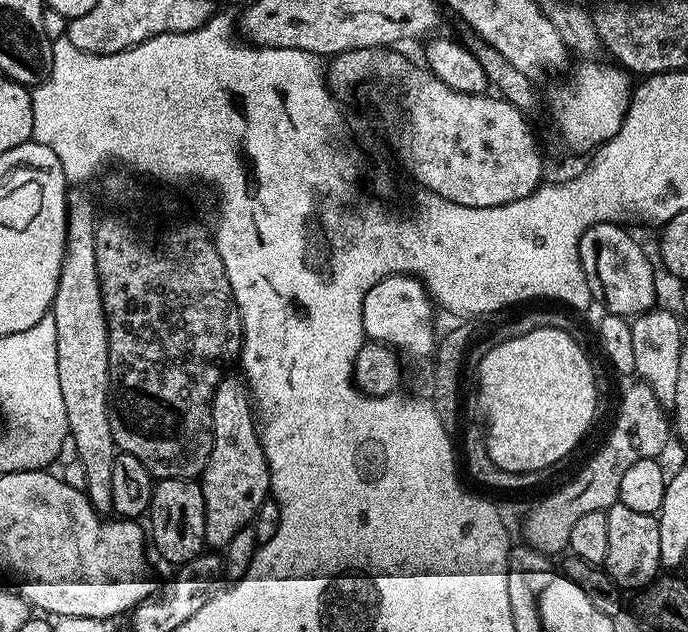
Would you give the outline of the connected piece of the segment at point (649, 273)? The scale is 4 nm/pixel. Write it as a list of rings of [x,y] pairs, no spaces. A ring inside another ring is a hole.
[[[619,223],[595,224],[590,226],[590,230],[586,230],[586,234],[582,234],[582,242],[580,243],[581,253],[596,252],[596,276],[594,272],[594,280],[598,285],[598,292],[604,295],[604,304],[609,313],[631,318],[641,312],[647,312],[649,308],[656,304],[656,287],[654,286],[654,278],[658,275],[657,269],[652,269],[652,264],[648,261],[646,253],[640,249],[640,244],[627,232],[627,227],[621,226]]]

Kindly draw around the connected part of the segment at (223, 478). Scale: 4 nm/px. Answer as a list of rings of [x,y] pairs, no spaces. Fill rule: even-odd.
[[[225,375],[212,399],[212,453],[202,473],[206,506],[204,542],[212,550],[224,550],[234,534],[251,525],[256,512],[269,499],[272,486],[252,398],[247,383],[236,376]]]

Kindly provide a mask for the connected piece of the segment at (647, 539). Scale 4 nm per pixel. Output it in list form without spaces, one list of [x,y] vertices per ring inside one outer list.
[[[619,502],[611,504],[606,509],[606,558],[602,567],[624,590],[640,590],[653,583],[661,571],[657,517],[651,512],[630,510],[630,506]]]

